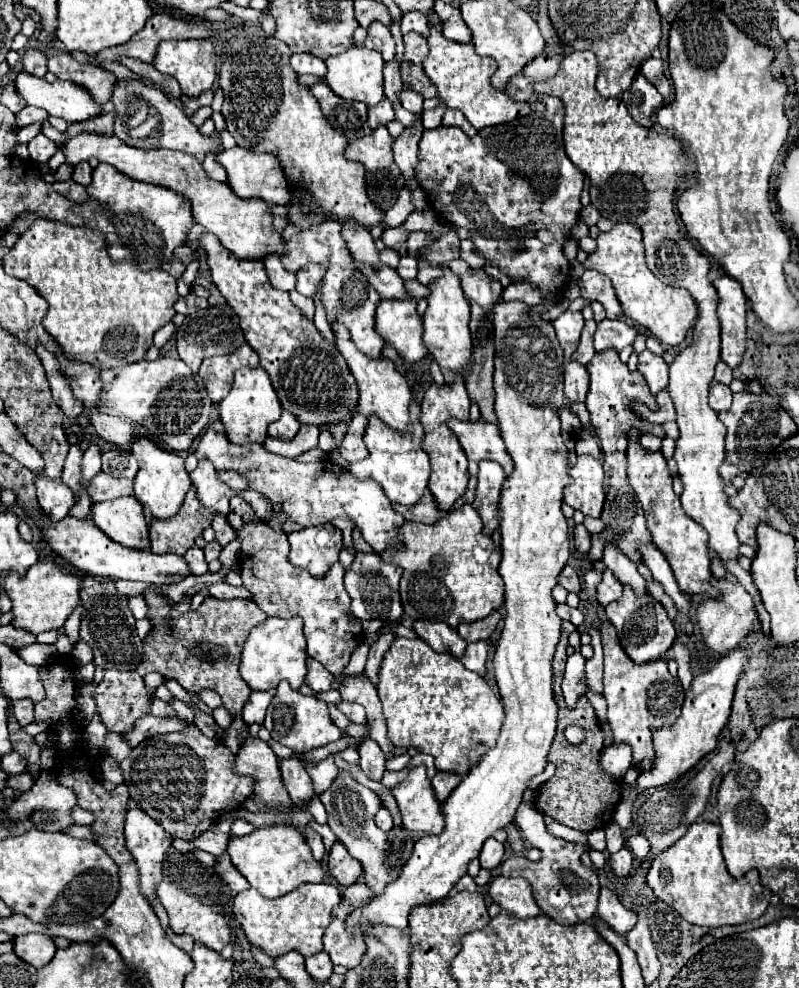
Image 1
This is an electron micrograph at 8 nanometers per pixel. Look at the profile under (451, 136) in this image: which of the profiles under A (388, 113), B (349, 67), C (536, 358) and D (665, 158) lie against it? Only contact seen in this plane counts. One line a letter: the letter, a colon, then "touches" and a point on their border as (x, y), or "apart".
A: apart
B: apart
C: touches (534, 312)
D: touches (563, 139)

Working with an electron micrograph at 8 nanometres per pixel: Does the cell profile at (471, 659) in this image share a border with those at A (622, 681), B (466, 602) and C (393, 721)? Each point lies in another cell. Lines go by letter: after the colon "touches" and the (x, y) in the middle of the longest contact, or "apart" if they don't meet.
A: apart
B: apart
C: touches (469, 669)

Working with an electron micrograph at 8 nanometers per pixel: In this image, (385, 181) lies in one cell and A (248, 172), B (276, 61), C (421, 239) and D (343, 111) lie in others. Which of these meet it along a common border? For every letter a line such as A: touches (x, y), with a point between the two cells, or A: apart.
A: apart
B: touches (364, 178)
C: apart
D: touches (360, 137)

